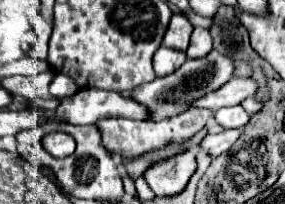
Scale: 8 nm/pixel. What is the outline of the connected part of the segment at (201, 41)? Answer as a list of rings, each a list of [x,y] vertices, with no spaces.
[[[196,27],[192,31],[190,47],[188,47],[186,55],[198,59],[198,57],[206,57],[210,51],[212,51],[212,37],[210,37],[210,33],[206,29],[202,29],[202,27]]]

